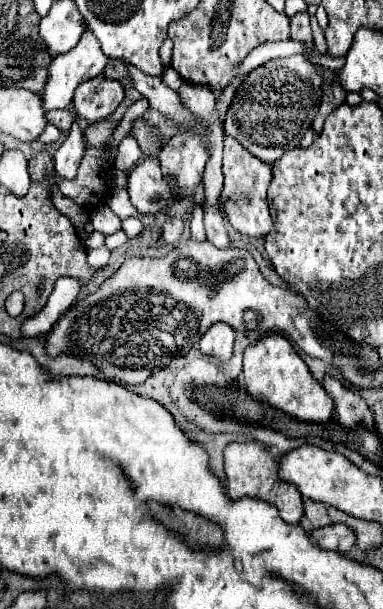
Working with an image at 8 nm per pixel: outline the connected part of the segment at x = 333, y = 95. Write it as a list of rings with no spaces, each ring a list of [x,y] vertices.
[[[321,68],[321,74],[323,74],[323,78],[325,78],[325,86],[323,86],[323,100],[321,100],[319,114],[317,114],[317,118],[313,120],[313,126],[311,126],[311,130],[313,130],[315,136],[319,136],[325,118],[327,118],[337,106],[341,106],[341,104],[345,102],[345,96],[347,96],[347,92],[345,92],[339,84],[329,84],[329,78],[331,78],[329,70]]]

